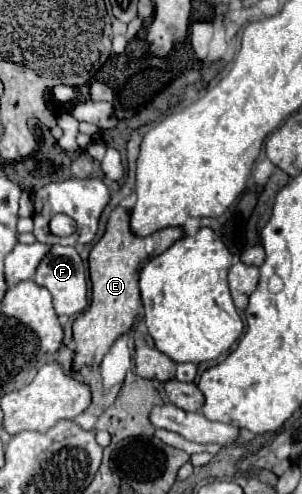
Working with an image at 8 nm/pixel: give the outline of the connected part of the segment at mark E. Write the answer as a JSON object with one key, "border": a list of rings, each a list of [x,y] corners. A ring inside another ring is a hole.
{"border":[[[115,207],[105,235],[95,243],[89,255],[89,277],[93,287],[93,301],[87,311],[83,311],[75,323],[73,323],[73,339],[75,339],[75,369],[81,369],[83,365],[101,363],[103,355],[109,351],[113,341],[127,333],[135,321],[137,309],[141,305],[139,295],[139,273],[141,267],[151,259],[167,251],[177,239],[185,235],[183,227],[165,227],[159,229],[147,237],[139,237],[131,231],[131,225],[127,221],[129,211],[123,207]]]}

